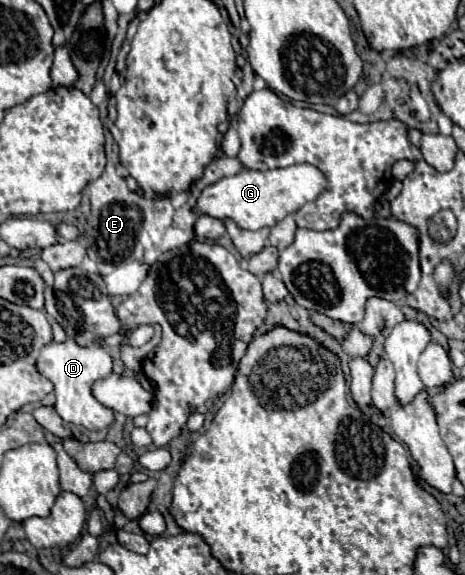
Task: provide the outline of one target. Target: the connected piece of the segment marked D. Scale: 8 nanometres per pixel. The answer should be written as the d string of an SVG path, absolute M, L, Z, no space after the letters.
M66 339L62 343L52 341L40 349L36 369L42 377L52 381L54 395L56 395L56 411L66 423L82 425L90 431L100 431L100 429L106 429L114 421L112 411L108 411L108 407L98 403L90 389L90 385L96 379L104 379L112 373L112 359L100 345L82 347L72 339Z

